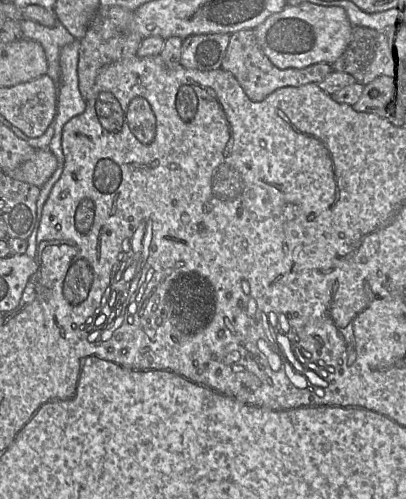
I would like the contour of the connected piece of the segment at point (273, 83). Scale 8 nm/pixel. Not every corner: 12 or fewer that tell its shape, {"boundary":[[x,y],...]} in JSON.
{"boundary":[[253,29],[230,34],[221,68],[254,102],[282,87],[318,84],[317,63],[277,68]]}

